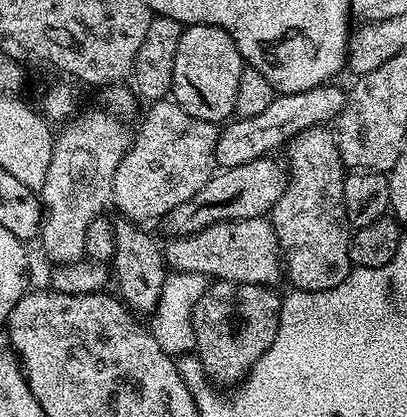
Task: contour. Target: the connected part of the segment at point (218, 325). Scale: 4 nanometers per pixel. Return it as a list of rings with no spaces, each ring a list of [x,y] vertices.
[[[214,279],[196,302],[193,312],[192,343],[197,344],[195,355],[201,361],[206,377],[210,381],[222,380],[225,384],[231,383],[230,385],[240,381],[253,369],[253,364],[267,351],[271,342],[275,342],[275,334],[279,330],[282,297],[276,296],[273,291],[272,287],[264,284],[244,284]]]

